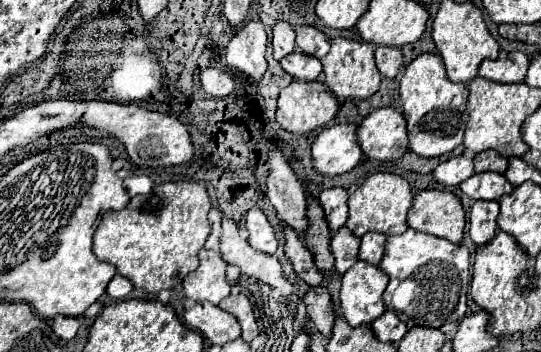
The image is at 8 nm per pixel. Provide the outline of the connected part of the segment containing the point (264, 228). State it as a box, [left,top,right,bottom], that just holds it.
[246,207,278,255]

